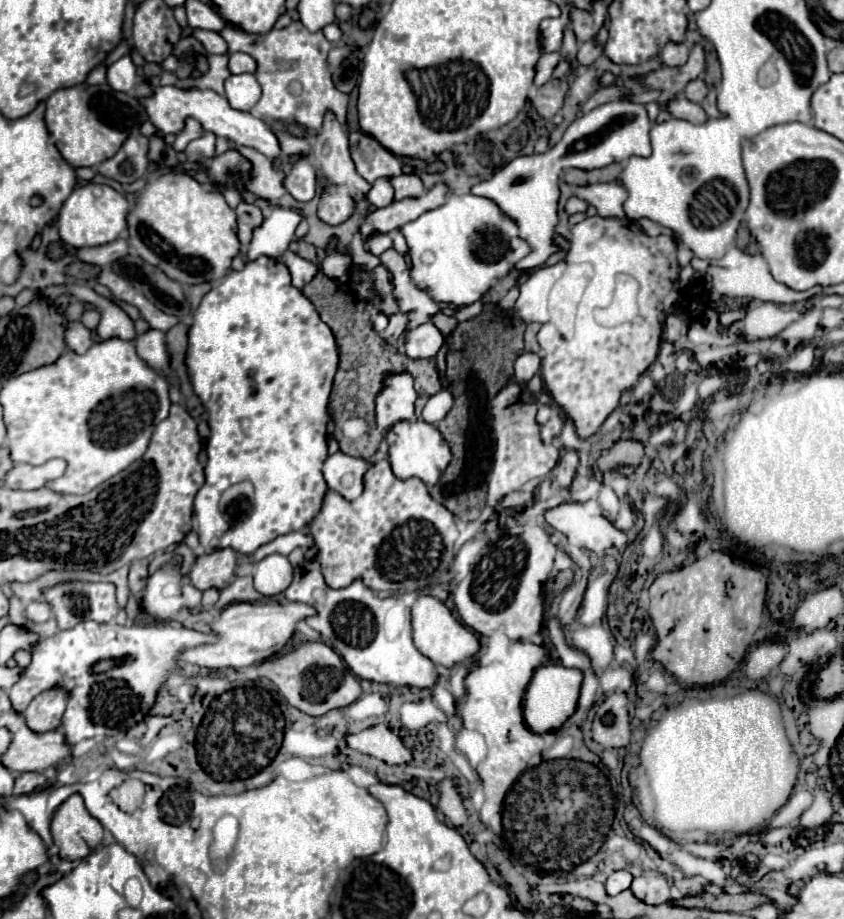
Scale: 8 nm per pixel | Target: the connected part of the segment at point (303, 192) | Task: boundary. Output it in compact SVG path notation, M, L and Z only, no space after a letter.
M306 153L296 159L290 173L284 177L286 191L298 201L312 201L316 197L316 183L316 167Z

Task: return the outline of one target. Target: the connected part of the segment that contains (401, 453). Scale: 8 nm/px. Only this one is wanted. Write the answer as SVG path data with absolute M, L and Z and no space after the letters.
M416 419L416 421L398 421L396 425L388 427L384 433L386 441L388 441L388 451L390 451L390 465L392 471L398 479L408 479L408 477L418 477L424 483L434 485L442 471L446 469L446 465L450 463L450 447L444 441L444 437L440 435L438 429L434 429L434 425L426 423L424 419Z

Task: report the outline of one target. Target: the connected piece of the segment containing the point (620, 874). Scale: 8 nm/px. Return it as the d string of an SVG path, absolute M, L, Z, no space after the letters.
M618 869L618 871L614 871L614 873L608 877L608 881L606 881L606 891L608 891L610 895L622 893L624 889L630 889L632 879L634 879L634 875L632 875L630 871Z

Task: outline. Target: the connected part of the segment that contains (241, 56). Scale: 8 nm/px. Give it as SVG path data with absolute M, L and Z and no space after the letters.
M232 53L228 59L228 69L230 73L254 73L256 63L246 53Z

